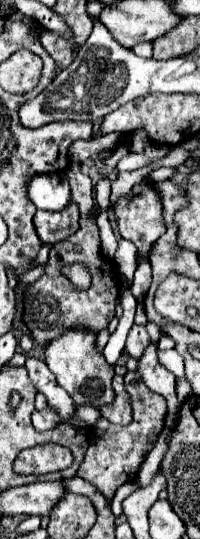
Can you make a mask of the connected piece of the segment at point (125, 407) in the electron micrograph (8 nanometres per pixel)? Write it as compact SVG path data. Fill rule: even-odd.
M115 375L112 380L116 398L110 405L99 408L101 416L114 424L127 425L132 421L132 407L130 396L124 388L124 378Z

